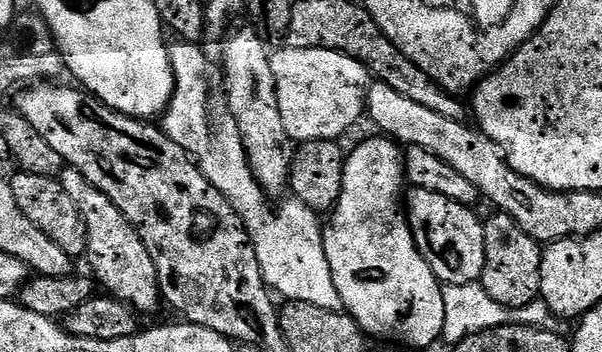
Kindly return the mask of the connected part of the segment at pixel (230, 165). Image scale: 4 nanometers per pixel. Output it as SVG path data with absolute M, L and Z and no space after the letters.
M174 41L169 44L170 64L174 70L174 96L170 98L170 105L166 108L160 119L160 126L166 136L198 164L200 173L208 177L208 181L232 205L232 209L246 226L252 245L256 249L256 261L260 261L260 273L265 279L267 287L275 294L280 293L281 298L292 301L305 301L310 305L317 305L322 309L333 311L343 310L340 295L336 290L335 281L332 280L332 271L328 265L328 257L324 253L324 223L320 220L319 212L308 209L298 199L290 197L278 208L274 208L271 196L262 190L261 185L250 168L246 150L238 132L233 129L227 131L214 131L214 123L210 120L210 83L206 80L206 55L201 51L198 43Z

